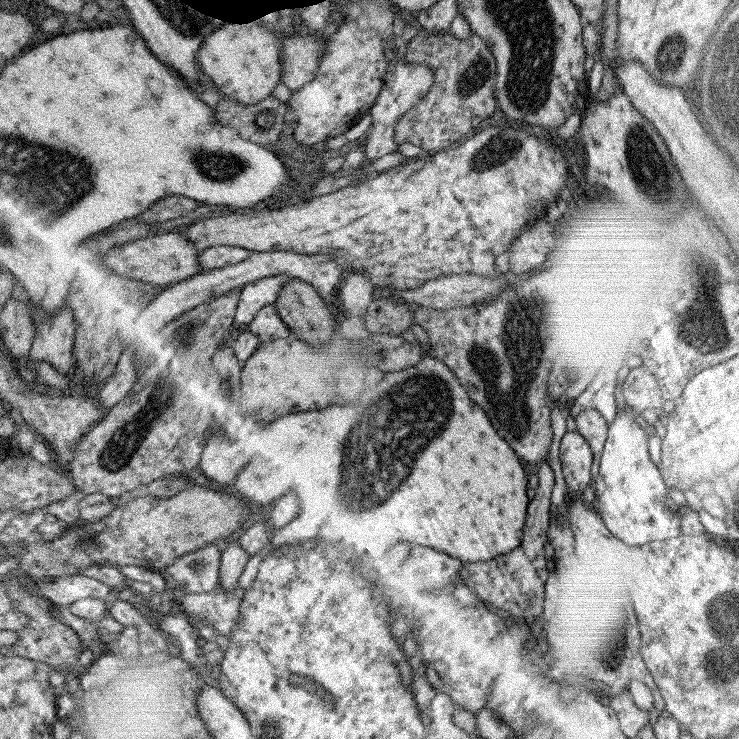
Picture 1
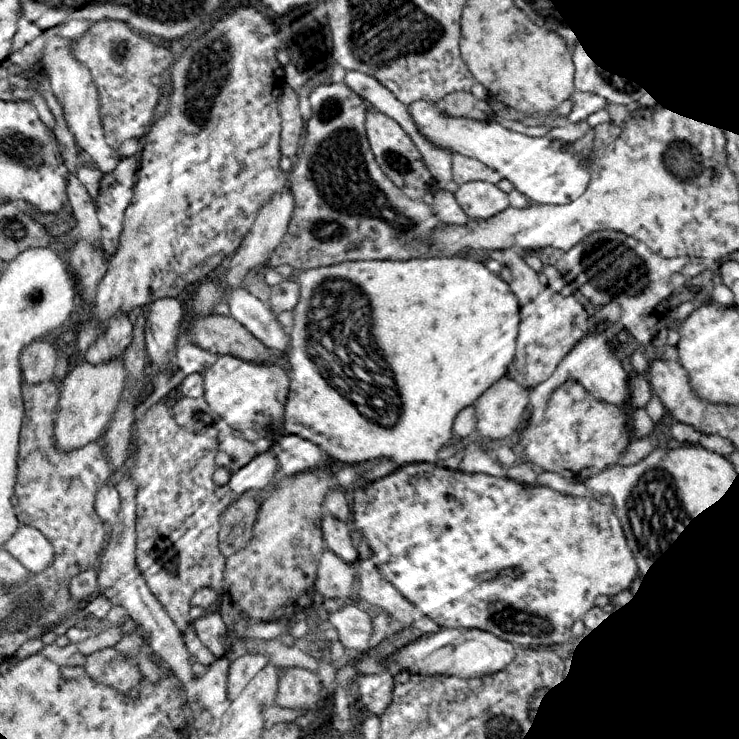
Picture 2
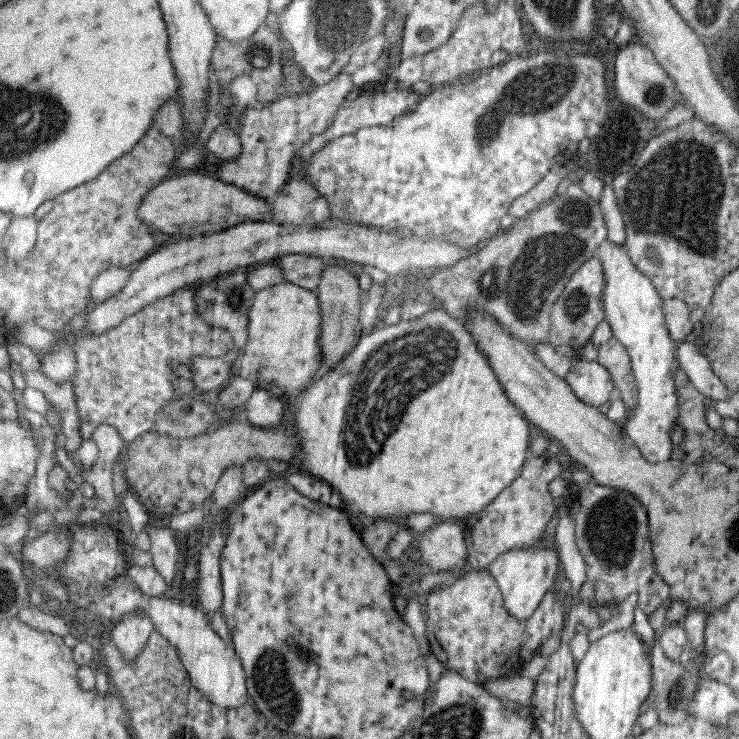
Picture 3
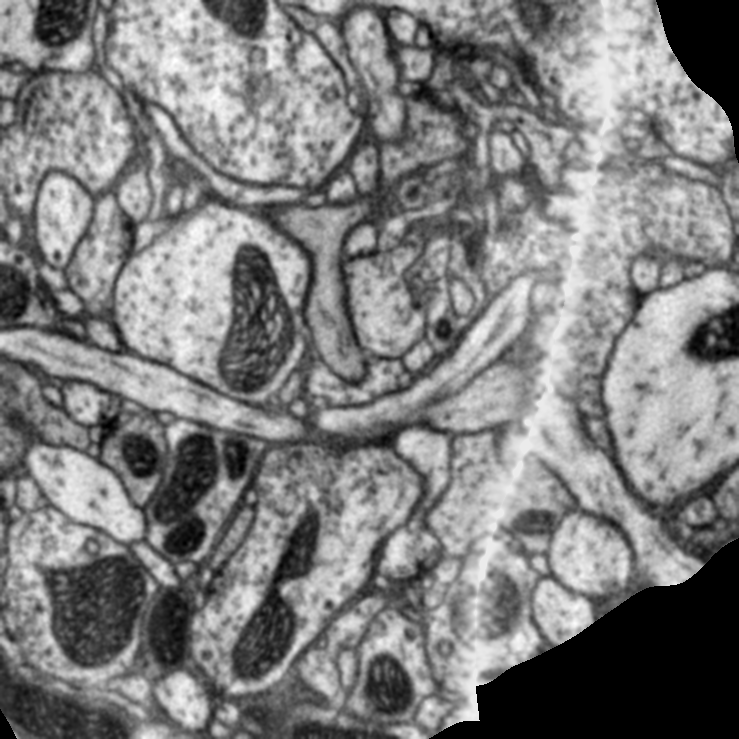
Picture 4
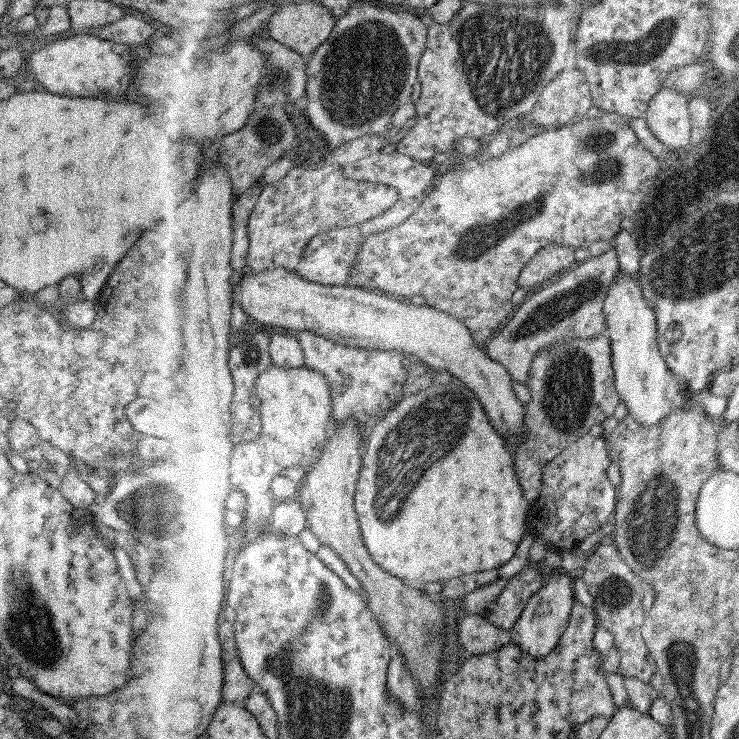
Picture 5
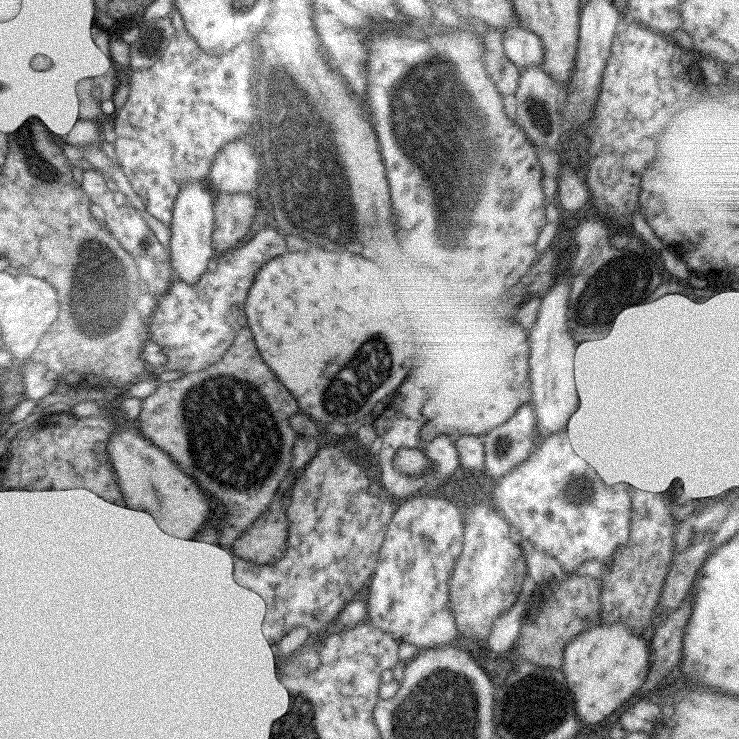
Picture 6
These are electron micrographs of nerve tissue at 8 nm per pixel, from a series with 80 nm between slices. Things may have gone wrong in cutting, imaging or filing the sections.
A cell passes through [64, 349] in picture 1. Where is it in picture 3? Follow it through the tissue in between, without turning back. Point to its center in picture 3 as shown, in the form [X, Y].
[21, 236]

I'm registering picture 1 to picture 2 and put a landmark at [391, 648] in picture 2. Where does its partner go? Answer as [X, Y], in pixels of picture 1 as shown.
[172, 650]

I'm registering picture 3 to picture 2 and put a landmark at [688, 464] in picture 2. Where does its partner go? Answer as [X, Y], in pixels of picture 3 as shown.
[503, 730]

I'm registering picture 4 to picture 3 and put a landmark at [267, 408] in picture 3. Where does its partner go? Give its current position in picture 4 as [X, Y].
[355, 240]

